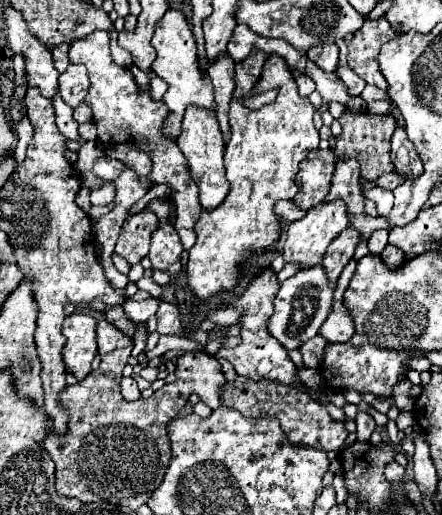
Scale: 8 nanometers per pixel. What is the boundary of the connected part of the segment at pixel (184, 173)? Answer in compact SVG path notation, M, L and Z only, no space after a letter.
M93 31L91 35L73 41L69 49L69 61L71 63L83 63L89 71L91 89L85 97L89 107L93 109L93 123L97 127L99 141L105 147L117 145L117 143L133 143L139 147L139 151L147 153L153 161L149 181L153 183L169 183L175 193L171 199L177 205L177 221L175 229L181 237L181 243L185 249L191 249L195 243L193 225L199 219L201 207L199 207L199 189L195 187L195 181L191 179L191 171L187 171L187 161L183 159L183 153L177 147L175 139L165 139L163 135L163 123L167 121L167 105L161 99L153 99L149 89L139 91L133 75L129 69L123 69L115 65L109 49L111 37L107 31Z

